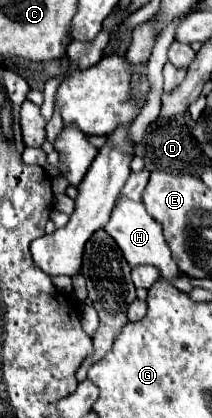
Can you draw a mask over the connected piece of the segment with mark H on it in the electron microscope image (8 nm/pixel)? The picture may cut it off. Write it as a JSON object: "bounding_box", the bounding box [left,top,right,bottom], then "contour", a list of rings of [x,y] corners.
{"bounding_box":[105,199,179,279],"contour":[[[121,199],[119,205],[115,205],[109,223],[105,225],[105,231],[115,239],[115,243],[119,245],[119,249],[123,251],[127,263],[131,267],[139,267],[139,265],[153,265],[159,269],[163,279],[175,279],[179,277],[179,267],[175,265],[171,251],[163,239],[161,227],[155,223],[155,219],[151,219],[151,215],[147,215],[145,207],[141,201],[131,201],[131,199]]]}

